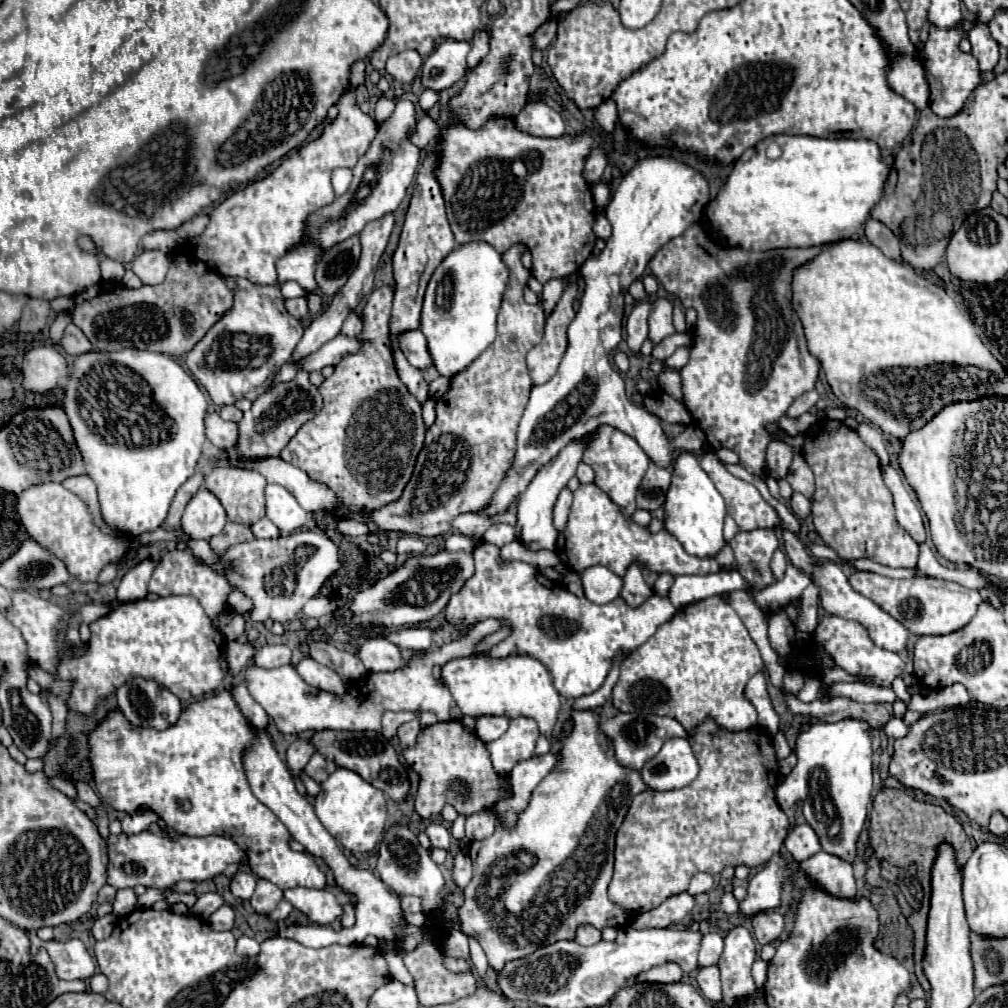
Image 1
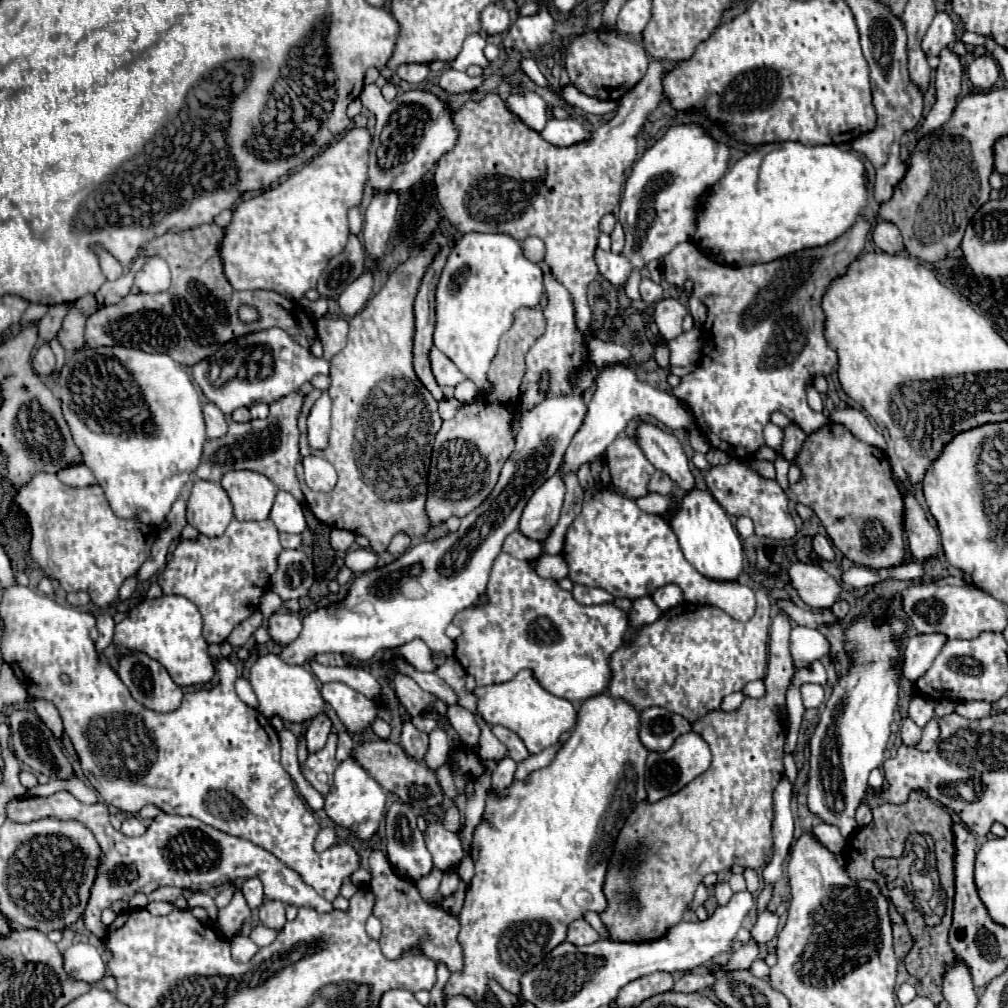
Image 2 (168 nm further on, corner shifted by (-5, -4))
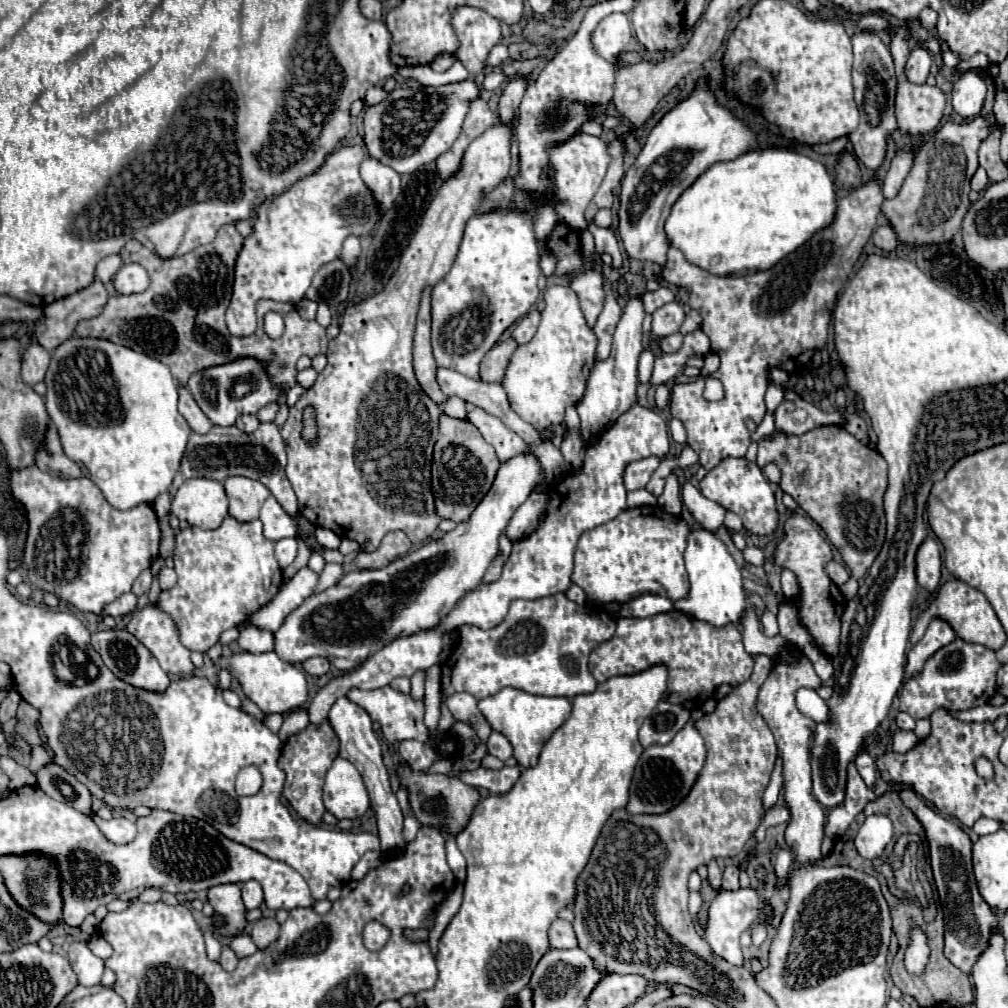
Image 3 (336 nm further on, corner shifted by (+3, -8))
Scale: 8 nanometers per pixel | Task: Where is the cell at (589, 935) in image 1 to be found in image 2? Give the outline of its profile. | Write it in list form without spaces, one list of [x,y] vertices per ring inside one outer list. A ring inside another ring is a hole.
[[[577,919],[567,929],[567,941],[573,945],[589,945],[599,941],[599,933],[583,919]]]

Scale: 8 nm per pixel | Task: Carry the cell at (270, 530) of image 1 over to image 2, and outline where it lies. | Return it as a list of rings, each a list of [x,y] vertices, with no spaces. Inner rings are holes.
[[[281,533],[281,545],[283,545],[283,549],[299,549],[301,543],[303,543],[303,535]]]

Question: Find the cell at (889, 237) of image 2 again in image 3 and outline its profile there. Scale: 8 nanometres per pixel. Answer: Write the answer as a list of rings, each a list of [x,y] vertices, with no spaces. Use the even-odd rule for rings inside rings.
[[[883,225],[883,227],[877,227],[875,231],[873,231],[873,243],[875,243],[875,247],[879,247],[879,249],[883,249],[883,251],[895,251],[895,247],[897,247],[897,239],[895,239],[895,233],[893,233],[893,229],[889,227],[889,225]]]

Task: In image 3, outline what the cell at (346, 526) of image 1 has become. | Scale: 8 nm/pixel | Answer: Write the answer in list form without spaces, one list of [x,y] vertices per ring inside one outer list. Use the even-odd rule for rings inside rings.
[[[321,527],[317,529],[315,537],[317,537],[319,545],[323,545],[325,549],[337,549],[337,547],[339,547],[339,543],[341,543],[339,535],[335,535],[333,531],[327,531],[327,529],[321,529]]]

